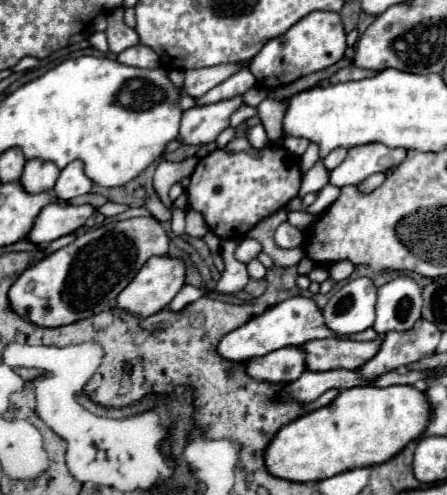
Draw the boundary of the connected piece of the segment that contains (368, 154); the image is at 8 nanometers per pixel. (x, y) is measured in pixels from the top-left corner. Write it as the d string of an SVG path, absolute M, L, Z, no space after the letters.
M367 143L349 149L345 161L329 173L329 183L335 187L359 185L373 173L397 167L405 155L407 155L405 149L391 149L379 143Z

